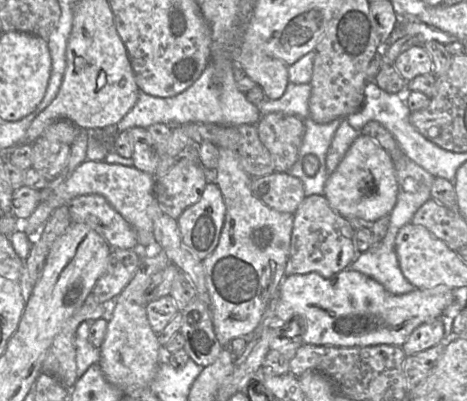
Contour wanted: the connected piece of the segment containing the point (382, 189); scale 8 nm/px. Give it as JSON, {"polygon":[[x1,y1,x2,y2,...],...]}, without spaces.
{"polygon":[[360,133,324,186,324,196,330,206,345,218,357,217,366,221,389,215,398,194,394,163,388,152,369,135]]}

